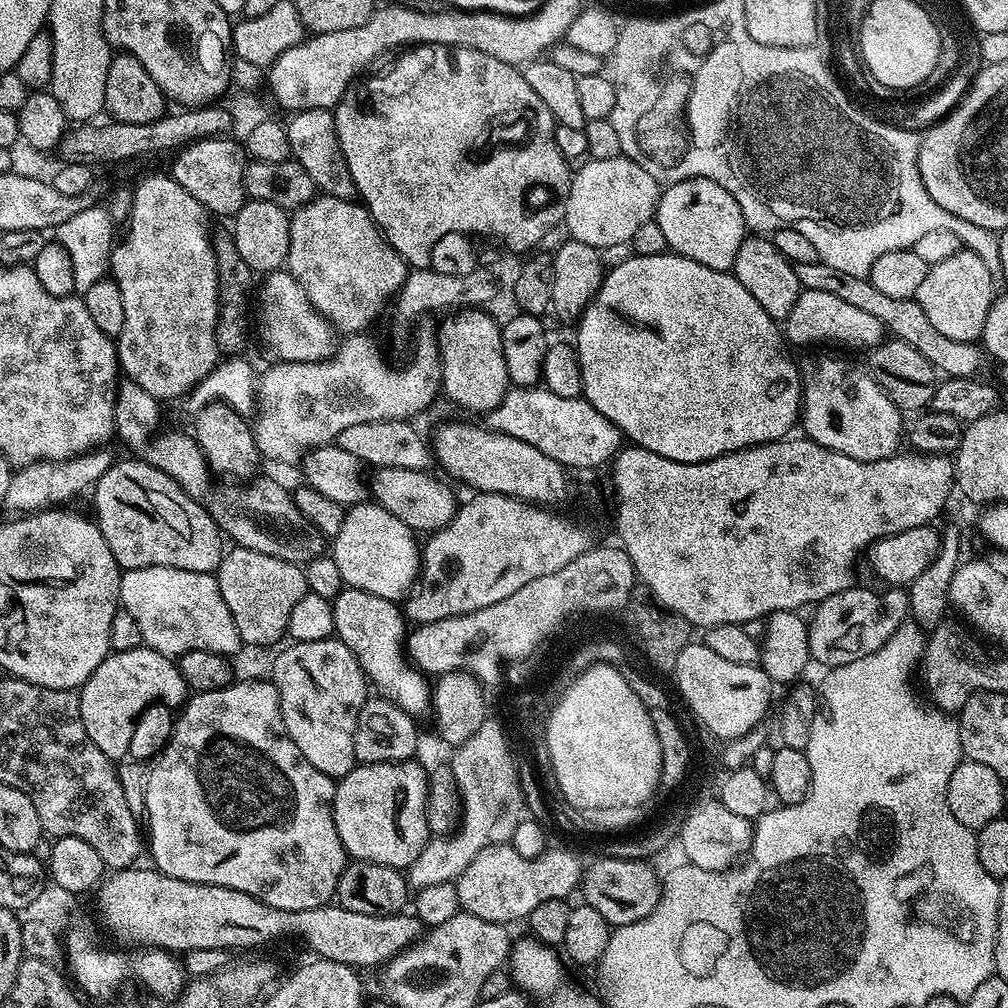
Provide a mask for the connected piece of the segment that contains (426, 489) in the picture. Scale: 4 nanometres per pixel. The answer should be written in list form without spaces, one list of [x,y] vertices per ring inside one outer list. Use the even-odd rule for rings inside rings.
[[[378,468],[372,475],[374,476],[372,480],[369,479],[368,490],[375,503],[390,510],[390,514],[394,514],[398,522],[406,522],[406,526],[417,534],[431,534],[445,528],[456,513],[458,500],[452,497],[450,489],[443,488],[436,480],[431,480],[428,472],[405,468]]]

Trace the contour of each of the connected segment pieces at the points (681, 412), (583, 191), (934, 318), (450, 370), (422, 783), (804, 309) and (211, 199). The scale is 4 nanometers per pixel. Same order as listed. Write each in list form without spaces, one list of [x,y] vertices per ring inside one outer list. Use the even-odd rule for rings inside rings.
[[[665,254],[662,256],[637,256],[629,255],[629,260],[624,260],[621,264],[616,264],[607,269],[603,282],[600,284],[599,290],[594,294],[594,298],[587,306],[584,307],[584,313],[580,315],[576,328],[576,340],[574,339],[574,347],[576,349],[576,357],[580,363],[580,373],[582,374],[582,396],[590,402],[590,406],[594,406],[594,410],[598,410],[598,414],[602,414],[602,418],[606,418],[610,422],[614,422],[614,426],[619,430],[621,437],[628,436],[633,445],[637,448],[645,448],[646,450],[654,450],[654,454],[662,454],[662,458],[670,458],[674,462],[686,462],[687,464],[697,464],[703,460],[713,460],[719,456],[723,456],[725,452],[737,452],[739,448],[754,448],[758,444],[772,444],[776,440],[785,439],[789,435],[788,432],[792,427],[797,427],[798,421],[802,416],[802,385],[800,382],[800,369],[797,361],[792,361],[788,357],[789,349],[786,347],[785,341],[782,339],[781,329],[778,327],[777,321],[770,318],[770,314],[766,314],[766,310],[762,310],[762,306],[758,306],[758,302],[754,302],[754,298],[750,295],[750,290],[746,290],[746,286],[742,286],[742,282],[738,282],[731,271],[719,272],[718,270],[710,270],[710,266],[702,266],[698,262],[694,262],[685,256],[677,256],[675,254]]]
[[[621,154],[614,158],[602,158],[601,160],[585,159],[585,164],[580,169],[576,168],[572,177],[572,184],[563,201],[564,210],[563,227],[568,227],[567,235],[578,242],[586,242],[597,250],[612,248],[615,244],[627,245],[632,239],[634,230],[642,226],[647,220],[653,219],[656,215],[656,204],[660,201],[662,191],[661,185],[657,184],[638,162],[629,160]]]
[[[961,250],[958,254],[950,254],[946,262],[938,262],[929,267],[922,286],[918,286],[918,294],[914,297],[926,310],[926,318],[937,330],[946,334],[946,338],[954,338],[958,342],[976,342],[984,335],[986,314],[994,299],[992,292],[994,277],[982,262],[978,254],[971,250]]]
[[[479,307],[465,308],[445,315],[438,328],[440,346],[440,382],[443,395],[452,404],[468,412],[493,412],[506,398],[510,387],[506,358],[502,354],[501,325],[496,324],[488,310]]]
[[[415,759],[381,764],[357,763],[350,774],[339,777],[332,803],[334,826],[352,860],[378,862],[382,866],[406,870],[428,845],[428,772],[416,763]]]
[[[803,289],[794,302],[794,310],[782,322],[782,332],[787,343],[792,344],[837,344],[840,348],[864,348],[871,350],[884,343],[886,333],[882,322],[863,310],[850,306],[850,302],[842,302],[842,298],[834,298],[834,294],[826,294],[826,290]]]
[[[213,138],[211,140],[195,140],[192,144],[185,144],[183,148],[175,153],[176,161],[172,164],[170,175],[173,180],[178,182],[178,186],[182,186],[182,190],[186,190],[186,194],[190,194],[194,198],[198,198],[198,202],[204,208],[207,208],[213,217],[228,216],[227,218],[235,218],[238,210],[242,210],[246,193],[244,191],[244,166],[246,163],[246,148],[243,143],[240,144],[233,138]]]

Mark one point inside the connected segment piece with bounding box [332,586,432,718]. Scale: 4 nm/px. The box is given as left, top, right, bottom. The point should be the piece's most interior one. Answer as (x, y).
(372, 628)

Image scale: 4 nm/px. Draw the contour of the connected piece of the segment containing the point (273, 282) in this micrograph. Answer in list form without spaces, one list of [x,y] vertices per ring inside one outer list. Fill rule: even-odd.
[[[285,269],[269,273],[260,294],[260,336],[273,359],[281,363],[331,359],[338,349],[338,334],[310,302],[297,280]]]

